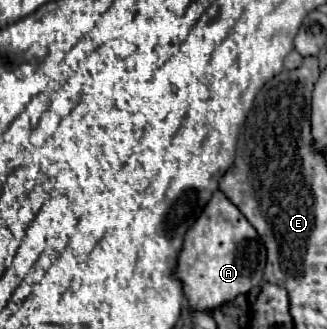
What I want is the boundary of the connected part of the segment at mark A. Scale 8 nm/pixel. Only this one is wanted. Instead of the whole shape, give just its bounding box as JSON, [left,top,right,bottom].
[177,190,265,310]

